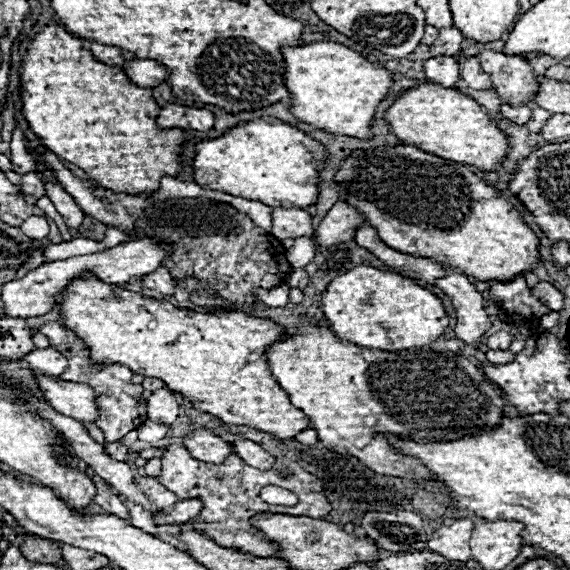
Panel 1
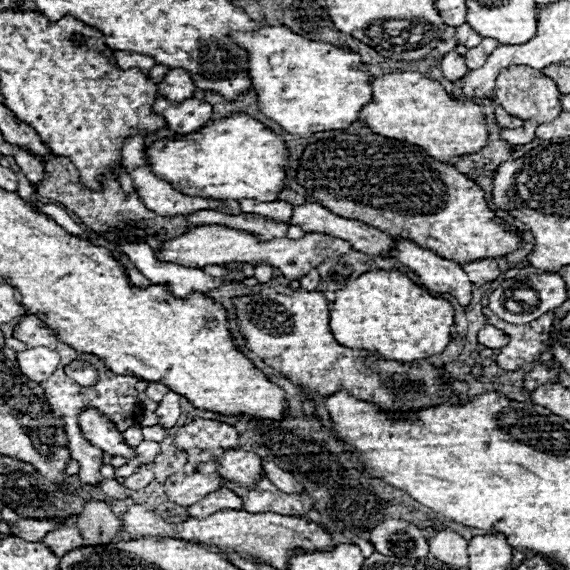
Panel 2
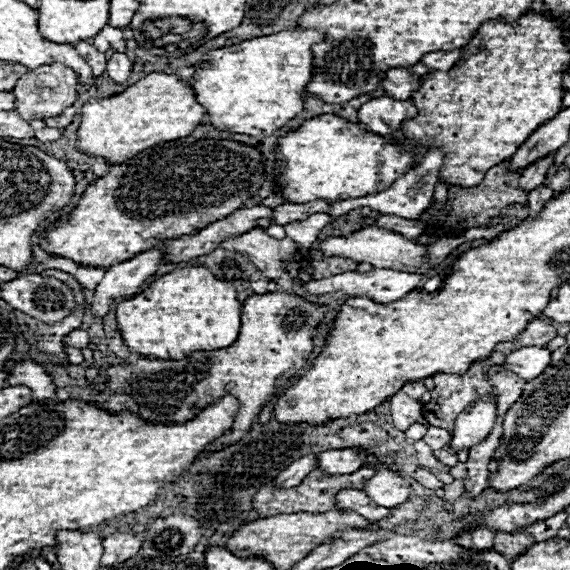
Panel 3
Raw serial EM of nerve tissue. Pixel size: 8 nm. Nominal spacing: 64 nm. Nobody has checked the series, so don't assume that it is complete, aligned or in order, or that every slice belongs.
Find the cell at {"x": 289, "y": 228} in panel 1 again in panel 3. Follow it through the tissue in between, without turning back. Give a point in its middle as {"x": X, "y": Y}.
{"x": 286, "y": 214}

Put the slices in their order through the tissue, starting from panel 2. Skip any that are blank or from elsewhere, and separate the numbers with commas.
2, 3, 1

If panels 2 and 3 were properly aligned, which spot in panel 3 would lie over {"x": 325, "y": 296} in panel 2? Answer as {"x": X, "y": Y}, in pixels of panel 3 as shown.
{"x": 244, "y": 296}

